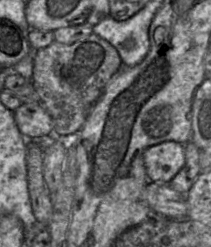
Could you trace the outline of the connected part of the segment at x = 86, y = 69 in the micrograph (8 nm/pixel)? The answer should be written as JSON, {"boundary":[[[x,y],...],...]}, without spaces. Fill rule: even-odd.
{"boundary":[[[95,33],[73,44],[53,41],[49,46],[33,50],[33,75],[30,79],[39,96],[39,104],[53,121],[53,135],[64,137],[78,133],[93,107],[102,96],[109,81],[122,69],[123,62],[118,50]]]}

